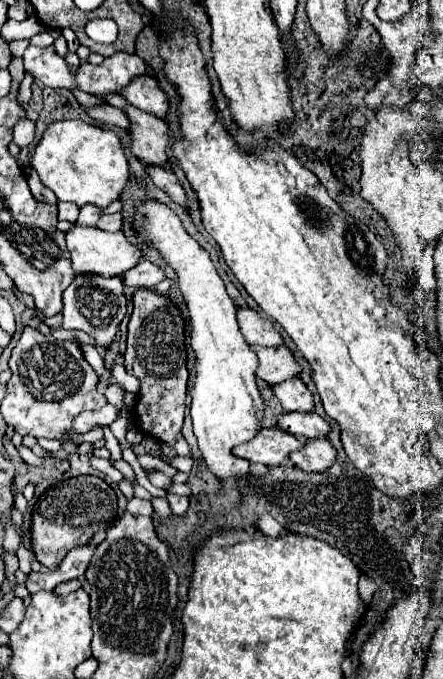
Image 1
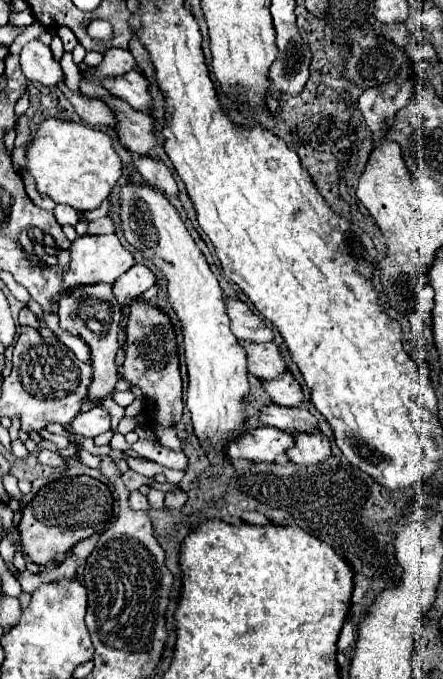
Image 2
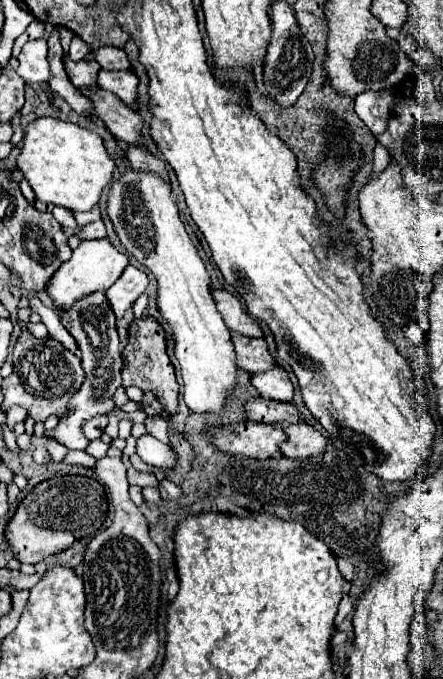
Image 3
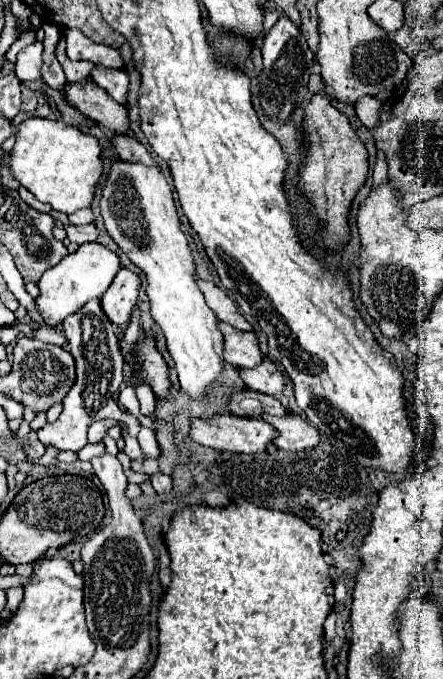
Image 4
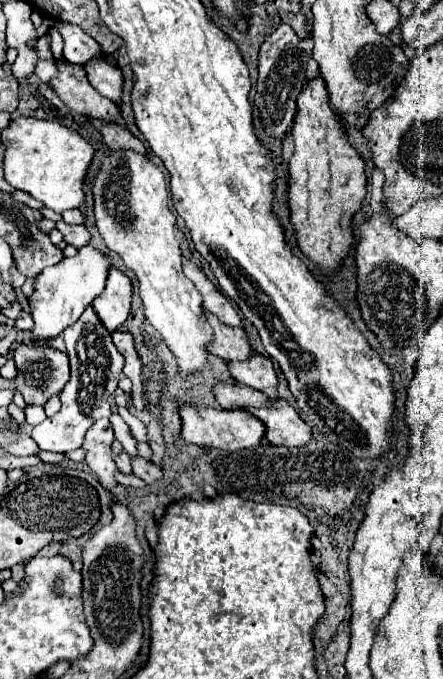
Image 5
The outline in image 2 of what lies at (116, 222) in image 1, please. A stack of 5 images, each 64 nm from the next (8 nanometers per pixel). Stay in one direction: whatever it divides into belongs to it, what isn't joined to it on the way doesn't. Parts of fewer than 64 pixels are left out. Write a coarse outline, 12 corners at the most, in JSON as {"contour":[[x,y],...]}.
{"contour":[[104,216],[88,224],[88,234],[112,234],[114,220]]}

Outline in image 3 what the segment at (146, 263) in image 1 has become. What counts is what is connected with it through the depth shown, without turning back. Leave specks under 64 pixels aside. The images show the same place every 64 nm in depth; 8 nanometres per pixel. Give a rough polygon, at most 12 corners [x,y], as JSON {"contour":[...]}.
{"contour":[[128,266],[106,290],[116,318],[146,292],[144,270]]}

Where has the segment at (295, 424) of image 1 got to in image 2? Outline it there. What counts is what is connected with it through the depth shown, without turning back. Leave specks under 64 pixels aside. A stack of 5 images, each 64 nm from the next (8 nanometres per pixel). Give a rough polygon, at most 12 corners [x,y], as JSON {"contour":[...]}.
{"contour":[[270,404],[262,424],[284,432],[320,432],[306,408]]}

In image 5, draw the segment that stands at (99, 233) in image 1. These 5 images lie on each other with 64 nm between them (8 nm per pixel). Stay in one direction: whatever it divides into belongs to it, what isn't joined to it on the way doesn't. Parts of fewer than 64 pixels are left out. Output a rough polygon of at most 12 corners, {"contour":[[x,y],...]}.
{"contour":[[86,244],[40,272],[32,334],[50,340],[104,292],[112,258]]}

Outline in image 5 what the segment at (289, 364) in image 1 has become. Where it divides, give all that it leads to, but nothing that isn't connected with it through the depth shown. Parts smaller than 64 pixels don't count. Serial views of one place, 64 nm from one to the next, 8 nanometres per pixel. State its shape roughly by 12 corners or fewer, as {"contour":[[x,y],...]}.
{"contour":[[210,312],[210,348],[226,362],[254,354],[246,330],[226,326]]}

